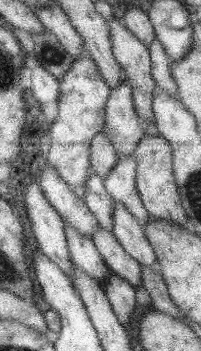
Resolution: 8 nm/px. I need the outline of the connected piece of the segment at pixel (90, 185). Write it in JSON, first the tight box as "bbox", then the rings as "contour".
{"bbox":[82,173,113,231],"contour":[[[94,173],[87,175],[82,189],[85,206],[97,219],[97,225],[104,231],[112,231],[113,200],[103,186],[103,179]]]}

